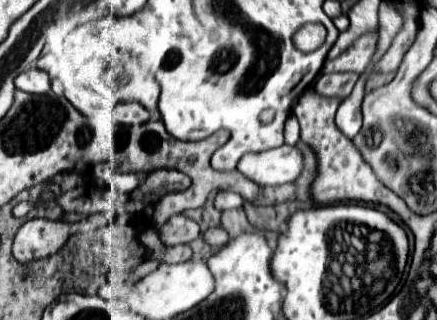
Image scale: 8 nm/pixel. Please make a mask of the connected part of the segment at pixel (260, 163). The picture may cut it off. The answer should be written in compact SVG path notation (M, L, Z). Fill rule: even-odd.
M280 146L256 154L244 154L238 170L260 186L280 186L294 182L304 170L304 156L296 146Z

